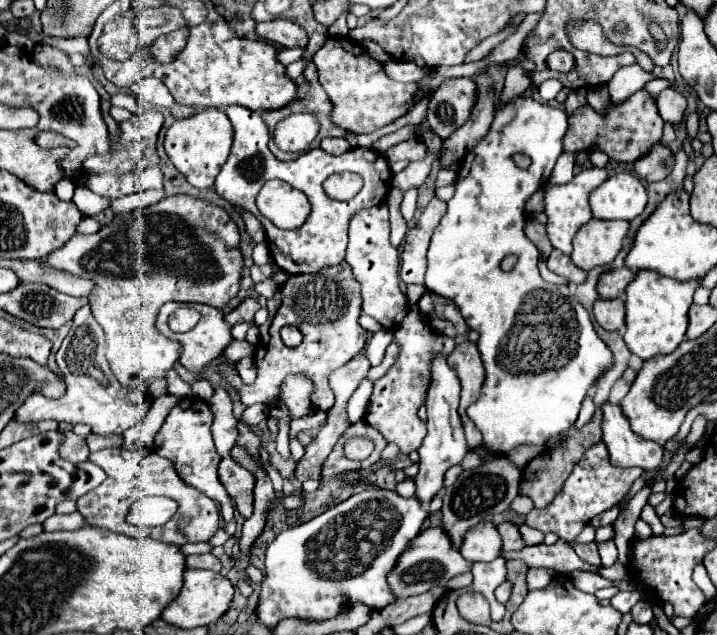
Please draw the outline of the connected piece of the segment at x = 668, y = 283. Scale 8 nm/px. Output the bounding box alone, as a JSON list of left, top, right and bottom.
[625,271,699,361]

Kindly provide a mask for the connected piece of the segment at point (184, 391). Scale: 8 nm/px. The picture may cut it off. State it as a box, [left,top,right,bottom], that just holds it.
[167,371,191,399]

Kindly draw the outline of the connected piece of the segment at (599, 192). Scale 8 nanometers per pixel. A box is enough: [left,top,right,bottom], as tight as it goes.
[589,173,647,221]

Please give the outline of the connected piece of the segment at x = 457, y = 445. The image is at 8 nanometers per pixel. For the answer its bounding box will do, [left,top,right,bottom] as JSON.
[415,355,469,505]

